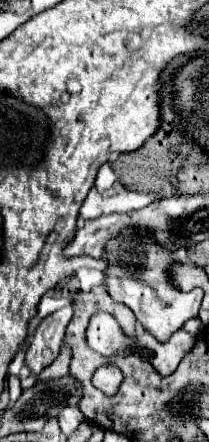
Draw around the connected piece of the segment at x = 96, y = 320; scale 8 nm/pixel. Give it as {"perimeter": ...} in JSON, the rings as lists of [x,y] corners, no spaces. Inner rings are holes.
{"perimeter":[[[98,312],[92,316],[90,326],[86,330],[86,340],[102,356],[120,354],[130,344],[130,340],[120,330],[118,322],[110,314],[104,314],[104,312]]]}

